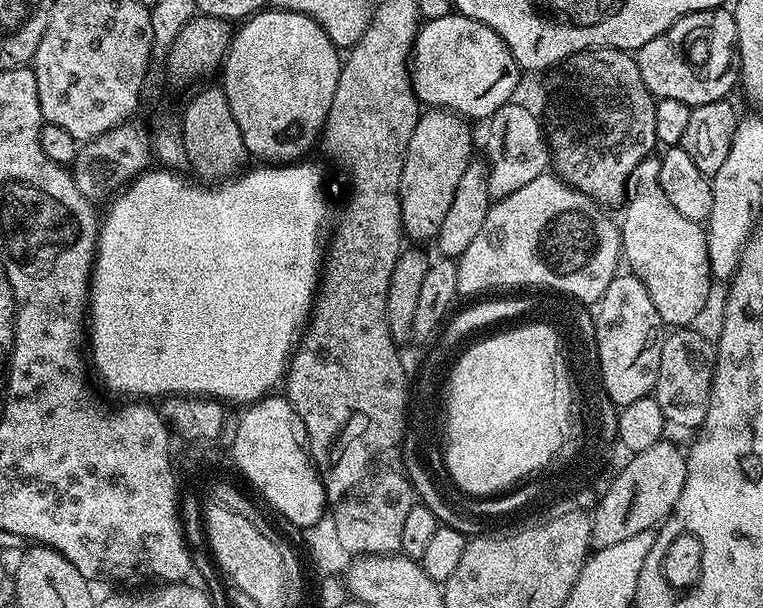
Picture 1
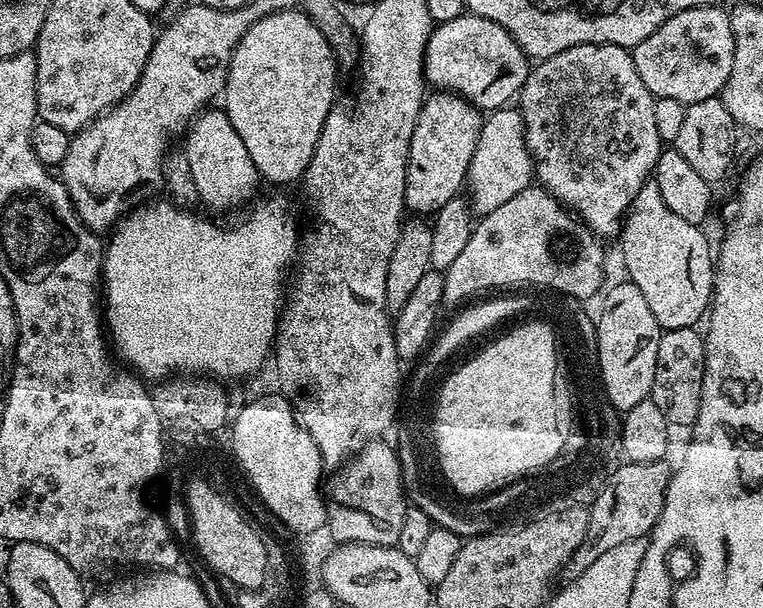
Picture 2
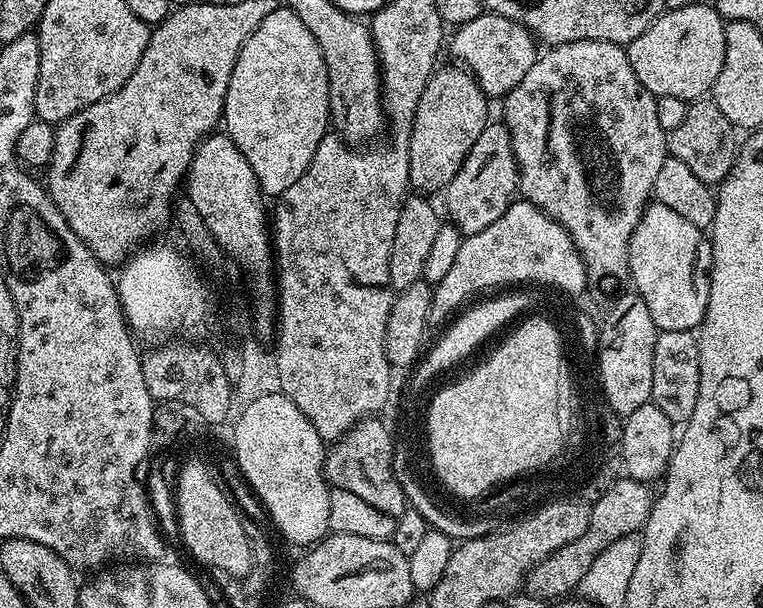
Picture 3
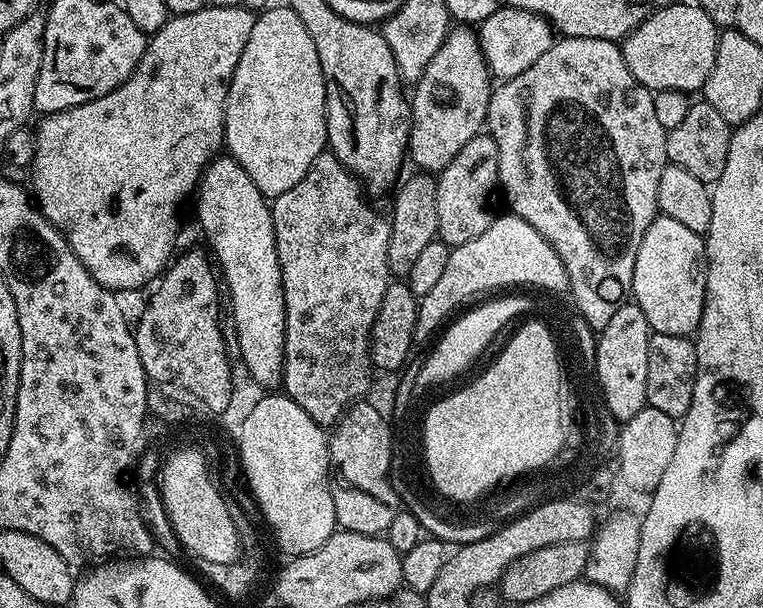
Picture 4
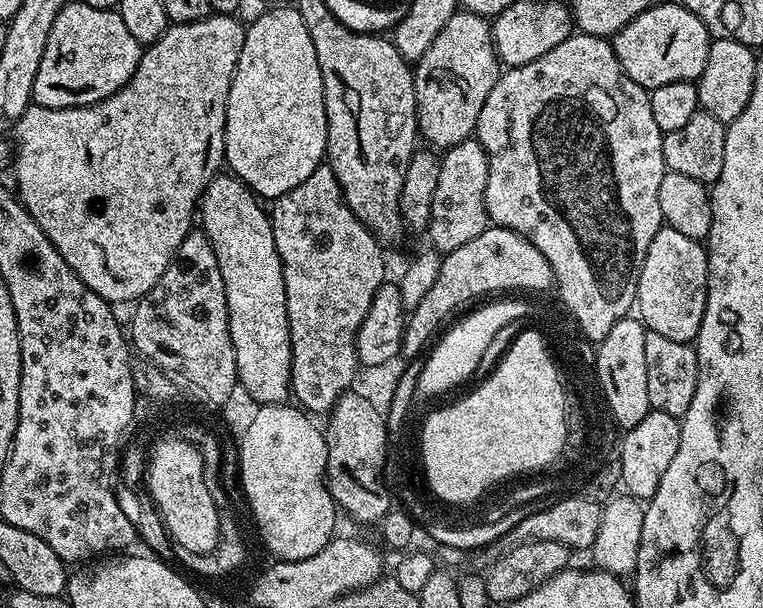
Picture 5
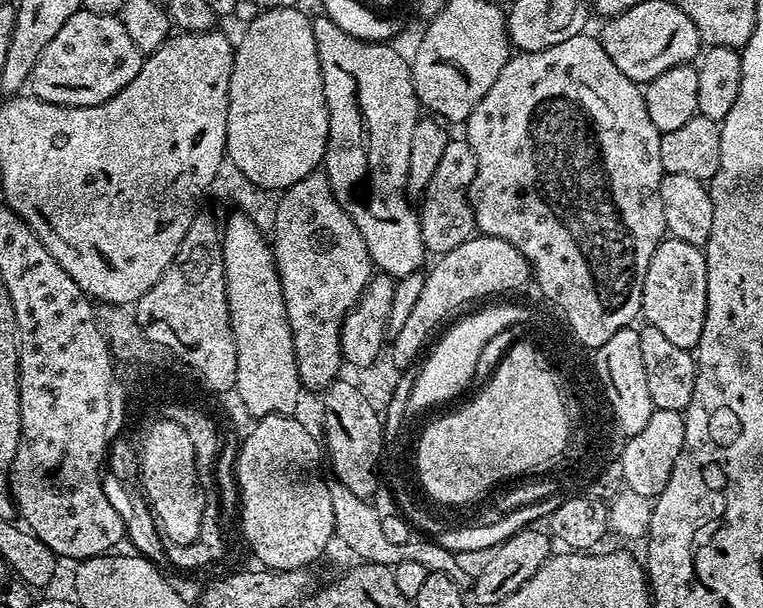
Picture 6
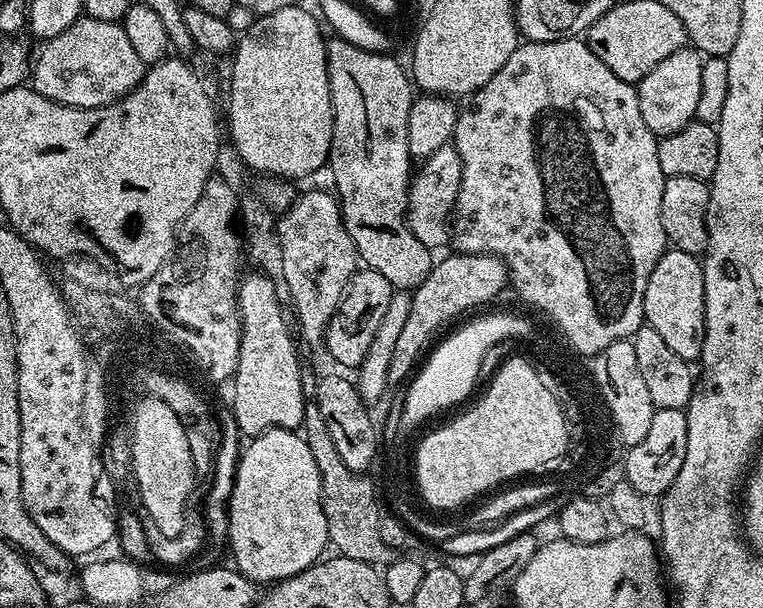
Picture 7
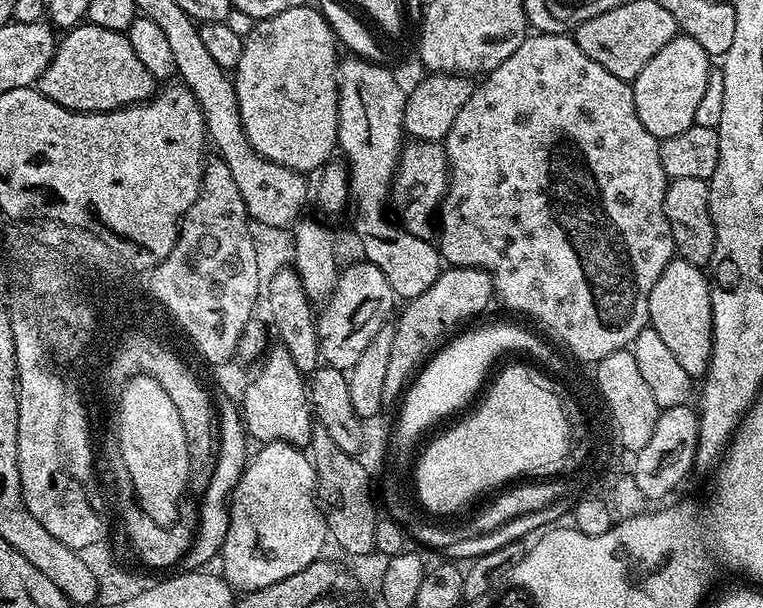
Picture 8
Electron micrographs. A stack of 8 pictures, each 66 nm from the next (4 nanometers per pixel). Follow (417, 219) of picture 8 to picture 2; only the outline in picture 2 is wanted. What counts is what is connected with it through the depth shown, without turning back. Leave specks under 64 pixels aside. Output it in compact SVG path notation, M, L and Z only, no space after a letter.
M505 106L489 111L478 134L478 146L474 146L474 158L470 158L466 181L466 199L475 215L489 216L498 206L510 202L514 194L533 187L534 165L524 137L524 119L519 107Z

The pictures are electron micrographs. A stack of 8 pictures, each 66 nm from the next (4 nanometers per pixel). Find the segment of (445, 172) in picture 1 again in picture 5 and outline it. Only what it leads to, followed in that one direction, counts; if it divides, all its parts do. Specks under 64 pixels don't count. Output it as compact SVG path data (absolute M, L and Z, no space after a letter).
M458 10L448 21L446 26L430 42L426 54L414 64L414 83L416 86L416 118L418 132L421 137L429 140L431 147L436 150L447 150L458 142L469 139L476 131L478 114L482 110L482 102L490 90L494 90L496 79L500 77L502 65L496 56L496 47L492 41L492 26L485 17Z

